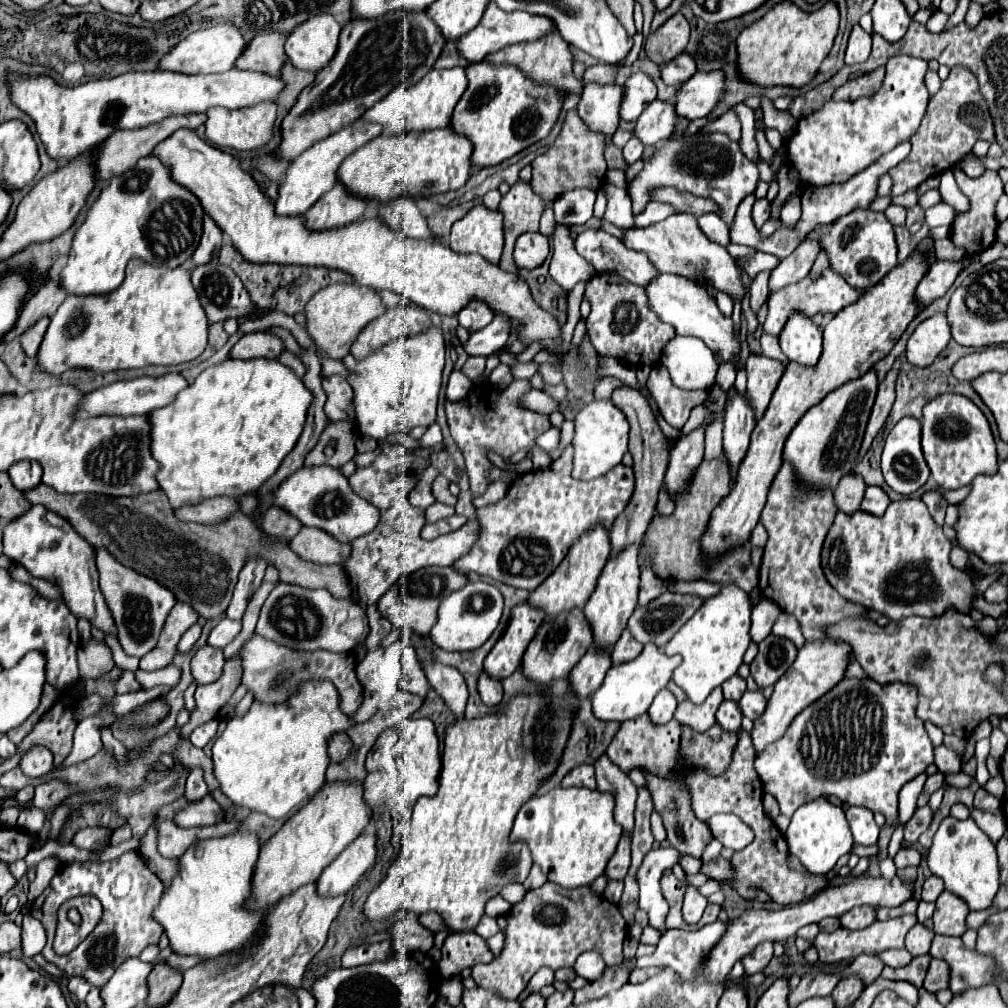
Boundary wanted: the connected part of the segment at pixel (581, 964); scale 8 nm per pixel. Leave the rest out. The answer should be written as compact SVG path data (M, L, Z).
M584 952L582 956L578 956L572 970L576 972L576 976L582 976L588 982L592 982L594 978L598 978L602 974L604 966L606 964L602 962L602 956L598 956L598 952Z

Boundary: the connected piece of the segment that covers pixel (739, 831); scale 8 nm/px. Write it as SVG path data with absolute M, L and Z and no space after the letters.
M714 814L708 822L708 828L716 840L720 840L726 848L742 850L752 842L752 832L738 820L734 814Z

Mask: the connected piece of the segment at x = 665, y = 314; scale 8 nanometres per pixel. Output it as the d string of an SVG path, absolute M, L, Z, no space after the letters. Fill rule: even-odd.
M660 274L650 286L646 288L650 308L668 324L676 328L676 334L680 336L696 336L704 340L704 344L716 354L718 364L732 362L736 370L740 370L740 336L734 334L732 318L722 316L722 312L716 306L716 298L706 292L700 284L690 284L674 274Z

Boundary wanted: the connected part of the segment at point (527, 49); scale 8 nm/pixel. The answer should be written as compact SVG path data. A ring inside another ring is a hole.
M548 32L546 36L542 36L540 40L534 40L534 42L520 42L520 44L510 44L494 54L490 54L486 58L488 62L492 64L514 64L514 66L520 66L524 70L524 74L534 80L534 82L546 82L546 84L552 84L556 88L560 88L562 92L581 95L581 86L583 86L572 74L572 52L570 52L570 46L562 40L562 36L558 36L558 32Z

